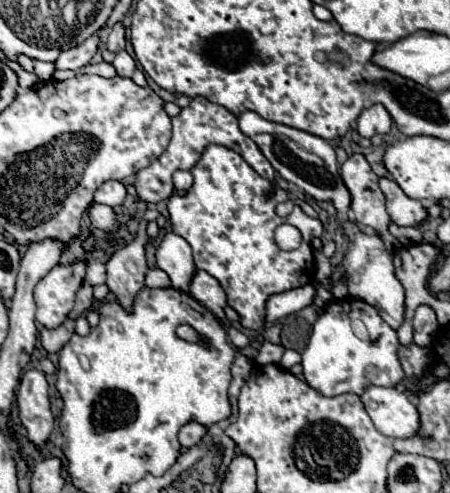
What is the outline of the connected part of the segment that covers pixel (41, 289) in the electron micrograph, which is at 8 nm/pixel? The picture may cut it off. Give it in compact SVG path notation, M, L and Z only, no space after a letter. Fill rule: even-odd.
M73 261L69 265L55 265L35 287L37 321L47 327L59 327L75 303L75 293L85 279L87 263Z

